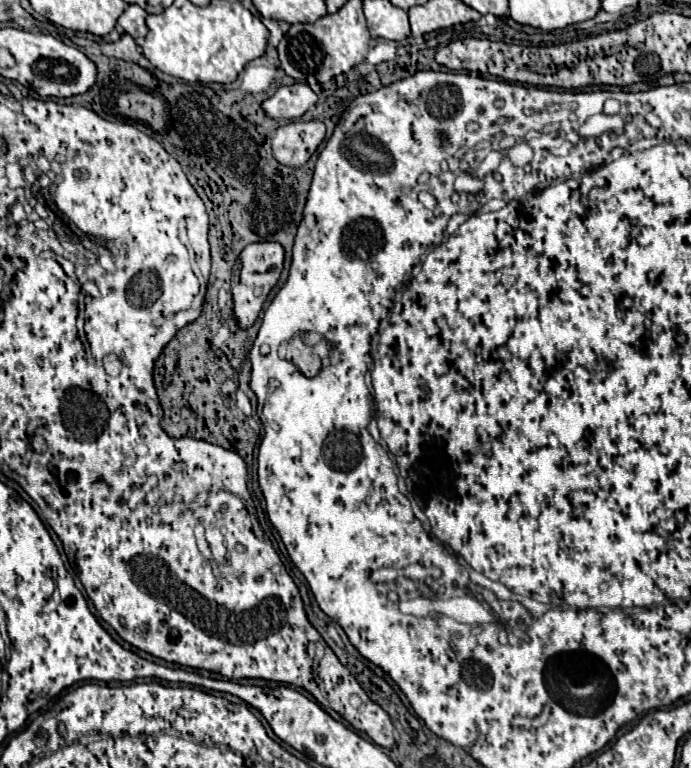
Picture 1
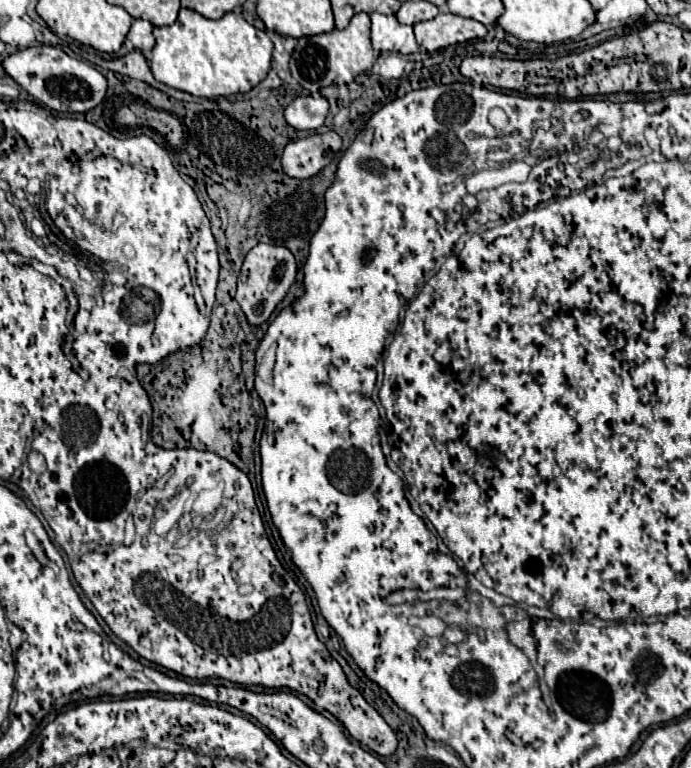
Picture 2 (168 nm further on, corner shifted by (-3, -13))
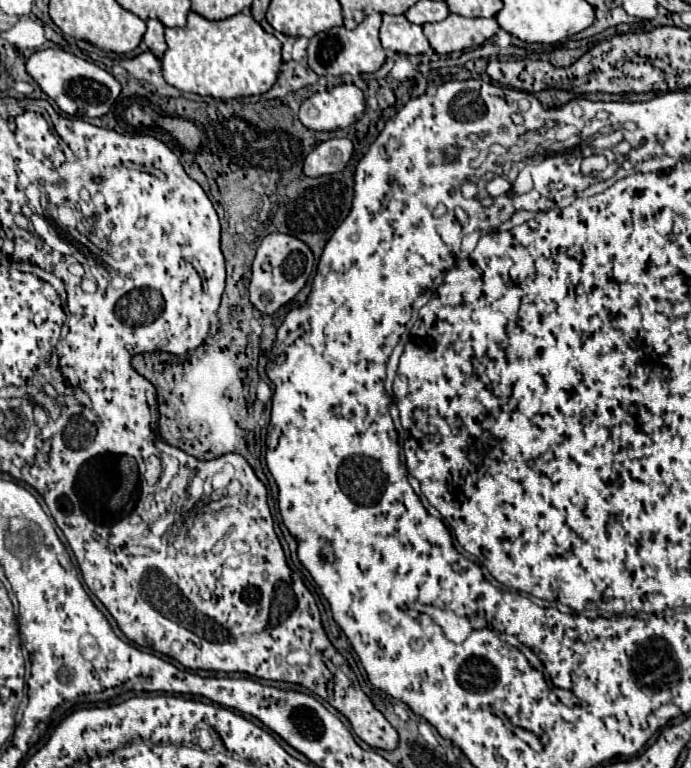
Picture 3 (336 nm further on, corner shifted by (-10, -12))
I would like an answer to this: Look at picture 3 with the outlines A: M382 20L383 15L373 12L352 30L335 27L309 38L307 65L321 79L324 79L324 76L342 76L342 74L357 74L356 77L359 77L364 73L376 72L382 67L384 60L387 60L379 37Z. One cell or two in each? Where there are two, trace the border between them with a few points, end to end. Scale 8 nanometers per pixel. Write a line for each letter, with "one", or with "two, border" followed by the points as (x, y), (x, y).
A: one

